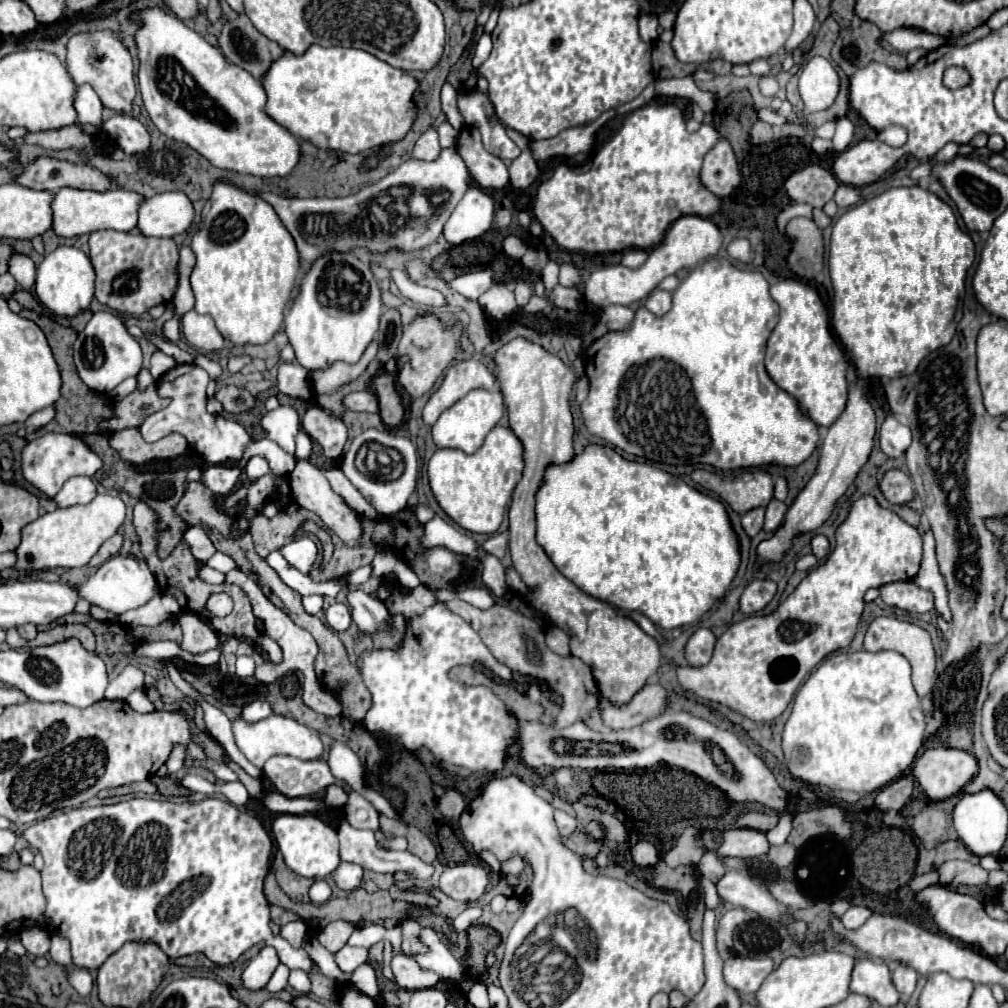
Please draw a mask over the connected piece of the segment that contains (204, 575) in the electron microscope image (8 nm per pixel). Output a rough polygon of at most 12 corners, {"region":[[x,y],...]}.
{"region":[[208,565],[198,569],[198,577],[206,583],[222,583],[224,575]]}

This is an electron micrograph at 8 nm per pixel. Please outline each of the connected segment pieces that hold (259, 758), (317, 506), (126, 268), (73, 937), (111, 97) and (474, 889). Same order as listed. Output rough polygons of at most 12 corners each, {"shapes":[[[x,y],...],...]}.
{"shapes":[[[274,715],[234,719],[238,749],[258,769],[274,755],[320,759],[316,731]],[[296,461],[292,499],[344,545],[362,543],[360,513],[308,461]],[[94,231],[96,299],[134,317],[178,285],[170,237]],[[206,797],[24,831],[46,927],[100,969],[128,941],[230,965],[272,935],[272,839]],[[110,31],[68,43],[72,79],[102,105],[130,113],[132,57]],[[482,865],[446,867],[440,889],[476,901],[488,887]]]}

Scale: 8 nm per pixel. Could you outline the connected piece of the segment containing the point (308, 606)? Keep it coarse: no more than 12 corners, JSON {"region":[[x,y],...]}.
{"region":[[322,595],[304,597],[304,609],[316,615],[322,609]]}

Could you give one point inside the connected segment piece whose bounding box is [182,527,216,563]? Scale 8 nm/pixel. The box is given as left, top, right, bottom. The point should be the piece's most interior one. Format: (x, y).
(202, 549)

